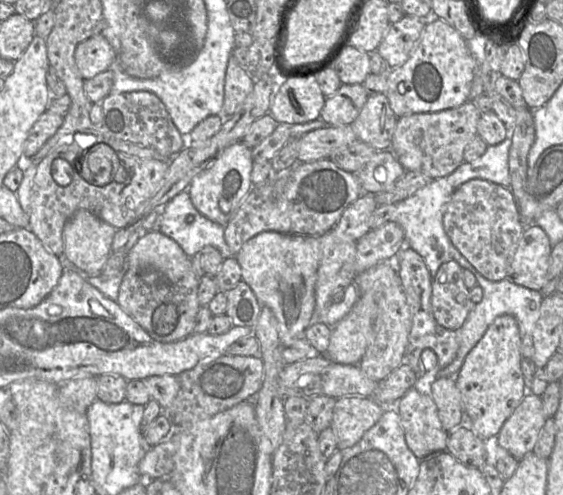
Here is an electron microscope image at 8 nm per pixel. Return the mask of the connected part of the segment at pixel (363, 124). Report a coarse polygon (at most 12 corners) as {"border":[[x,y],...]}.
{"border":[[386,94],[368,96],[352,127],[389,150],[397,120]]}

